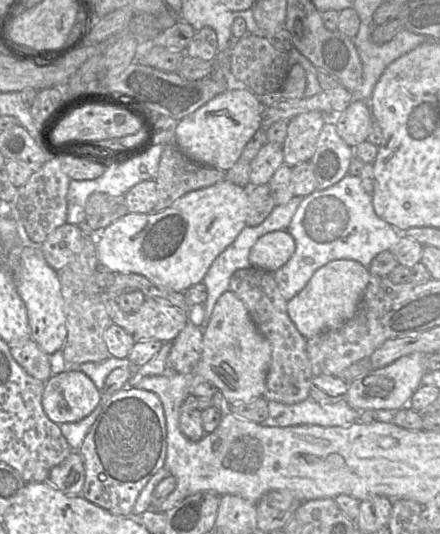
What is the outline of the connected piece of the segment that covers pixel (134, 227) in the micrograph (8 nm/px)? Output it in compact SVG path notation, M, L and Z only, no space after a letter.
M228 180L191 191L157 213L128 213L101 231L98 259L115 274L139 274L155 285L186 292L203 279L213 261L248 226L249 188Z

